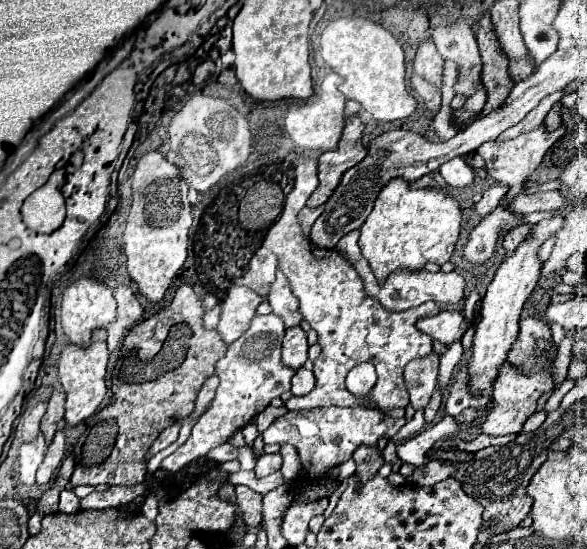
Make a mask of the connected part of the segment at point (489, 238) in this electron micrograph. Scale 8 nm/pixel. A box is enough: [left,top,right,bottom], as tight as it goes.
[464,206,522,264]

